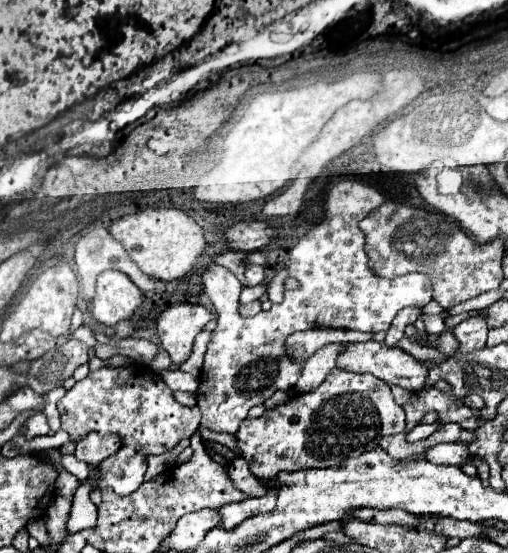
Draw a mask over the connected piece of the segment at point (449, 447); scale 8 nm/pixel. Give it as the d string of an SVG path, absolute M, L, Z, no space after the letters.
M454 442L454 444L436 444L434 448L426 450L426 458L434 464L454 464L462 466L468 458L468 444Z

